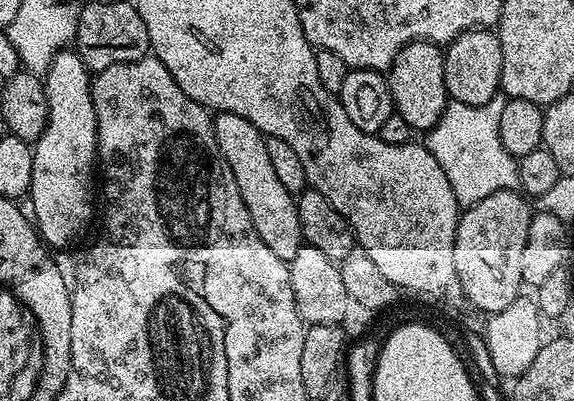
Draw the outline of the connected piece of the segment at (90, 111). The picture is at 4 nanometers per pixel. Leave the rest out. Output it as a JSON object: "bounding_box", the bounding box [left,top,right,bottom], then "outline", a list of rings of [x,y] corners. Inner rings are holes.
{"bounding_box":[28,49,97,248],"outline":[[[64,49],[54,57],[50,67],[43,76],[45,92],[47,93],[49,105],[49,120],[45,126],[45,132],[37,138],[33,147],[33,168],[31,169],[31,185],[29,186],[28,198],[33,199],[32,218],[35,220],[35,226],[44,242],[50,248],[65,247],[85,226],[89,223],[89,218],[93,215],[93,175],[95,179],[95,164],[97,163],[97,118],[95,117],[95,105],[93,104],[93,85],[91,82],[91,72],[82,59],[77,55],[76,50]]]}

